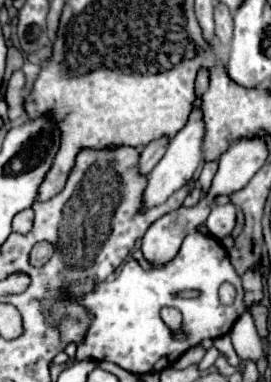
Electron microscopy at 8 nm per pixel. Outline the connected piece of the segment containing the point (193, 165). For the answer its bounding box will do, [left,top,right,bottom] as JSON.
[142,67,210,209]

